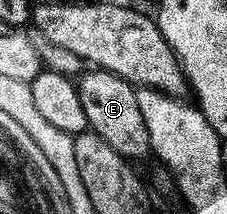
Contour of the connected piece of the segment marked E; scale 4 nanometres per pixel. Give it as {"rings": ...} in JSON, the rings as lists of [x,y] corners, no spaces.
{"rings":[[[86,70],[77,77],[76,85],[80,94],[80,102],[84,105],[84,114],[88,114],[89,131],[95,136],[104,138],[112,150],[116,150],[127,161],[142,160],[151,155],[148,130],[136,102],[135,85],[129,84],[111,72]]]}

